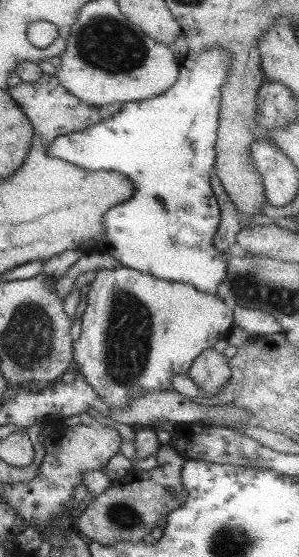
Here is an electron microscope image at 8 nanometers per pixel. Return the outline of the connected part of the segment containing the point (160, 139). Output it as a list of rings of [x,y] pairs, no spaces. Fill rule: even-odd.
[[[180,48],[177,51],[178,76],[175,83],[173,83],[169,89],[166,89],[163,93],[160,93],[155,97],[150,97],[149,99],[135,101],[135,103],[123,103],[123,107],[119,109],[119,113],[115,113],[115,115],[109,117],[107,121],[101,121],[101,123],[97,122],[95,125],[87,126],[79,131],[57,136],[53,139],[53,143],[47,147],[47,155],[49,155],[49,157],[65,161],[71,164],[71,166],[75,166],[75,168],[88,171],[99,171],[99,169],[105,169],[105,171],[117,171],[117,173],[123,173],[123,175],[131,181],[131,185],[133,185],[133,197],[129,197],[127,201],[119,202],[117,205],[114,205],[115,207],[107,209],[107,213],[101,217],[103,235],[100,241],[106,245],[106,247],[101,247],[103,253],[107,253],[107,255],[111,255],[113,259],[117,259],[123,267],[133,268],[135,271],[141,271],[141,273],[149,273],[149,275],[159,277],[159,279],[169,279],[169,281],[179,281],[179,283],[191,283],[191,285],[199,292],[217,297],[217,285],[223,281],[228,253],[217,251],[212,244],[212,237],[217,229],[220,217],[217,200],[215,200],[215,196],[213,196],[209,180],[211,179],[211,174],[214,174],[213,165],[215,164],[216,155],[214,146],[221,101],[220,89],[227,79],[230,61],[230,53],[223,48],[205,48],[200,52]]]

